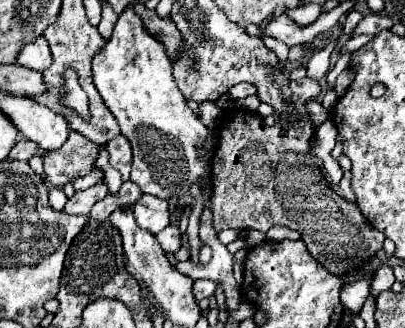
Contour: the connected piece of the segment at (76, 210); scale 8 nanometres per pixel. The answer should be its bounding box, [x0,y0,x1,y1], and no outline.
[65,182,109,216]

